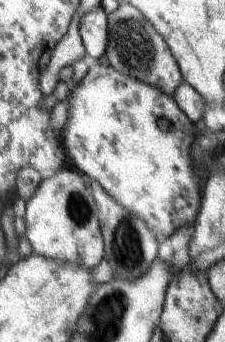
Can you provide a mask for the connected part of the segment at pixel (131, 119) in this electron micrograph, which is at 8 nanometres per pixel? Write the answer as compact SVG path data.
M100 61L92 62L90 71L68 95L68 121L59 136L65 155L70 157L76 169L98 183L122 209L142 219L159 241L168 239L186 225L194 225L202 203L203 184L190 165L190 149L197 131L176 101L158 87L124 75L110 65L102 65Z

